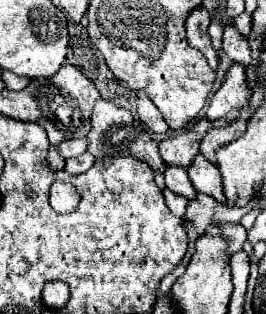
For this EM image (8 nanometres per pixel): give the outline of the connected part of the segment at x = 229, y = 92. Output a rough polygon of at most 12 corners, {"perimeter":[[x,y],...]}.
{"perimeter":[[232,64],[220,90],[208,104],[206,118],[224,118],[246,108],[244,66]]}

